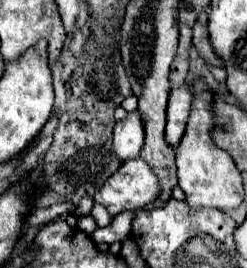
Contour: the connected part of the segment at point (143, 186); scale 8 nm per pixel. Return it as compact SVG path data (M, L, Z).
M141 158L125 160L123 166L111 174L93 196L109 214L117 216L125 210L137 210L153 202L159 194L159 180Z

